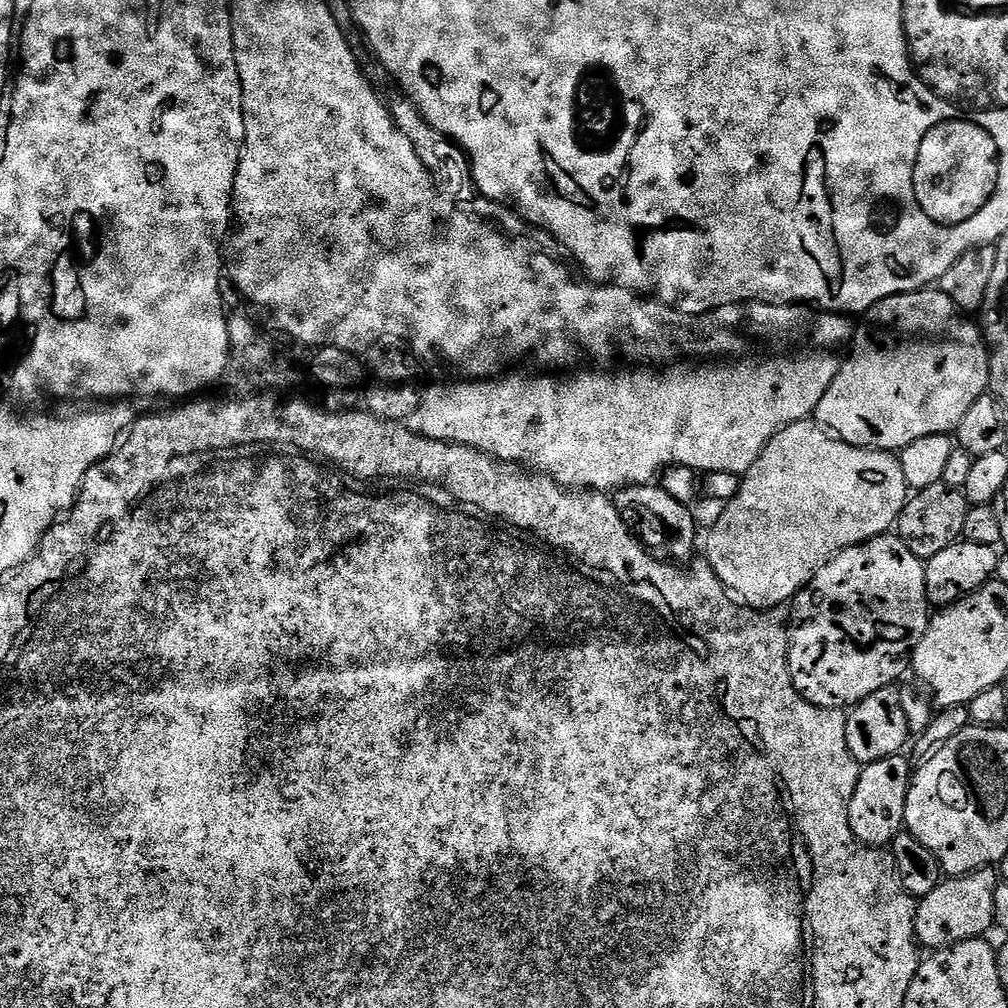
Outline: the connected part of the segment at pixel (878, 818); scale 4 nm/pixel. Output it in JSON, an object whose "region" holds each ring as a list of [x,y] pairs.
{"region":[[[905,755],[891,756],[865,765],[848,807],[850,826],[863,844],[885,847],[903,831],[906,794],[911,784],[912,765]]]}

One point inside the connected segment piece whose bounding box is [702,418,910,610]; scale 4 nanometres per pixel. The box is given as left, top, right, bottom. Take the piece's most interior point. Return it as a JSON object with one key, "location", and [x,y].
{"location":[811,495]}

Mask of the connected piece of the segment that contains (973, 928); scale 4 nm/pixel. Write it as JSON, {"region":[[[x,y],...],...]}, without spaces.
{"region":[[[995,867],[980,868],[965,876],[941,879],[930,894],[919,897],[916,906],[916,943],[921,949],[939,950],[958,942],[983,937],[994,928],[994,890],[998,883]]]}

